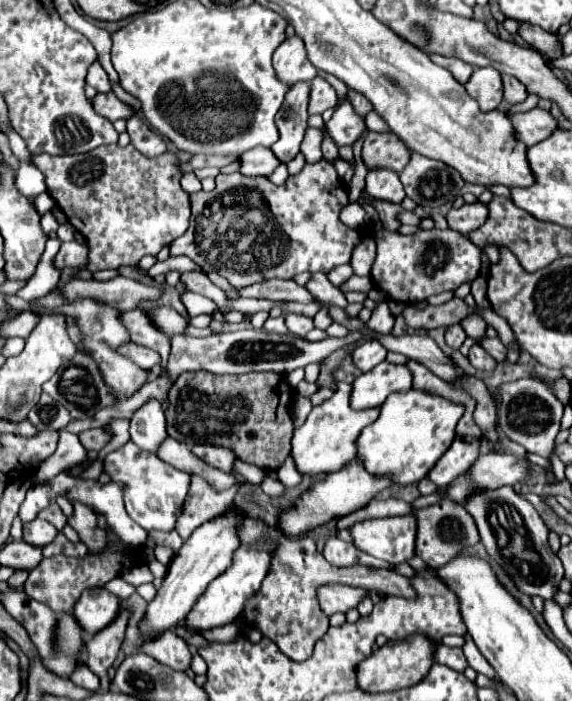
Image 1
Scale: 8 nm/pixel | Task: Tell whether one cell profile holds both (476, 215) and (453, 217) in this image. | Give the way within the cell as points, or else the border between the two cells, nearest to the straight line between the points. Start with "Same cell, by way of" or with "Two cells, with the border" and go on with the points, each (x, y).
Same cell, by way of (471, 209)

